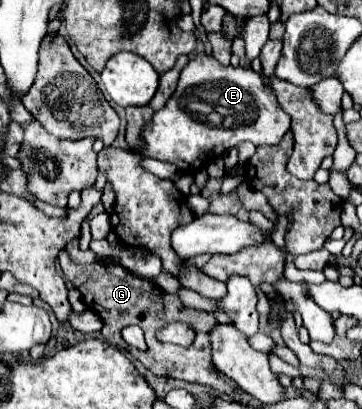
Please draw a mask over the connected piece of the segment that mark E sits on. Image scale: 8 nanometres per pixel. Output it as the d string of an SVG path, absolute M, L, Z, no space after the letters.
M202 53L184 67L184 71L180 73L178 89L168 99L166 107L154 113L152 123L144 127L142 137L146 141L146 149L142 149L140 153L144 157L168 161L184 173L198 171L200 167L204 167L204 163L210 163L214 157L224 155L238 143L250 141L254 145L276 145L284 137L284 133L290 131L290 121L292 119L280 109L272 89L262 81L260 75L250 69L250 65L220 67L214 57Z

